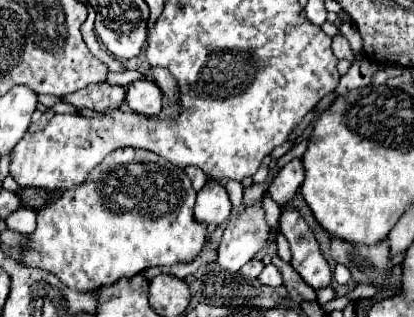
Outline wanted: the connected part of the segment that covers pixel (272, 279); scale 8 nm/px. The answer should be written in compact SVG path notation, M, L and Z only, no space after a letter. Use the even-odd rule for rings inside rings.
M267 264L259 276L259 282L265 286L271 286L271 288L277 288L283 284L283 278L281 278L281 272L273 264Z

